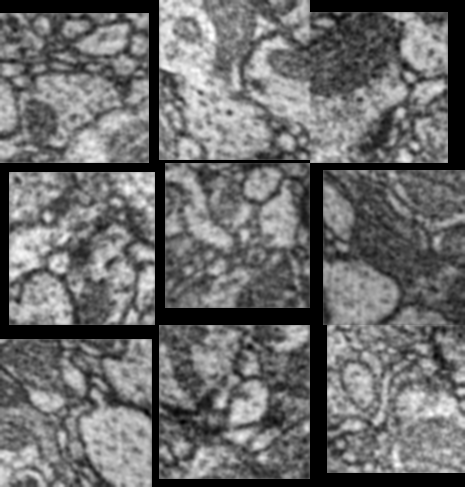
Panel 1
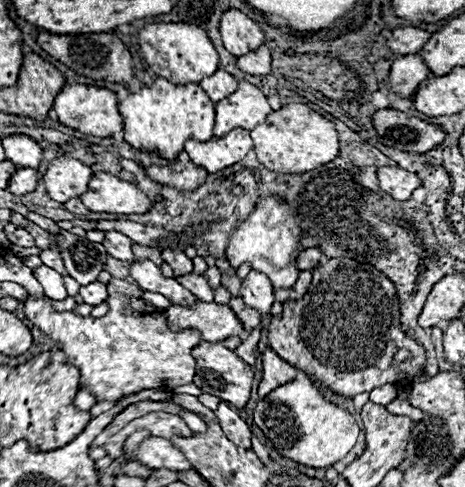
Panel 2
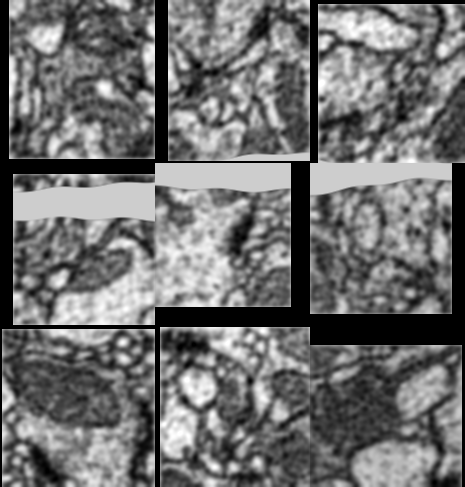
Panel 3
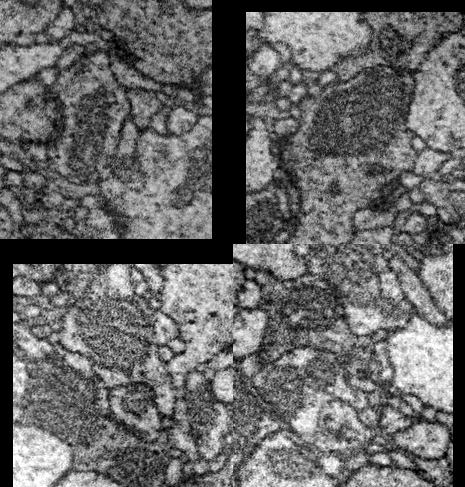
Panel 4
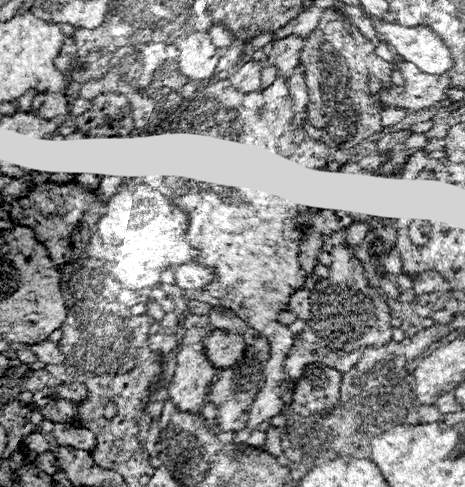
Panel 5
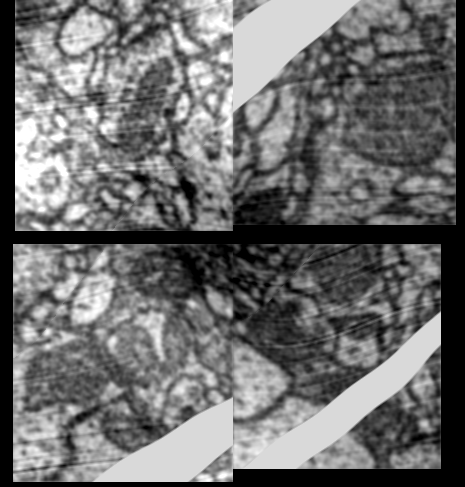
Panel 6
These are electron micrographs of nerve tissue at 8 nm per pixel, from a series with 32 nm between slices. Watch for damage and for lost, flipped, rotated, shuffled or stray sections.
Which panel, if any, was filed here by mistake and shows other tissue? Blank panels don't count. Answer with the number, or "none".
2

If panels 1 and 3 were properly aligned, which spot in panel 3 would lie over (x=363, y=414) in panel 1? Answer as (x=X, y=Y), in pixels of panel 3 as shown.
(x=374, y=258)

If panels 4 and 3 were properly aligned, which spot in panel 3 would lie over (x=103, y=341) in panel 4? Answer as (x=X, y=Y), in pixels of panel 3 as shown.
(x=316, y=352)

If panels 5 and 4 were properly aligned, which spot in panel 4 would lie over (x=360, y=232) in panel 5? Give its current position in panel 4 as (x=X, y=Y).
(x=62, y=228)

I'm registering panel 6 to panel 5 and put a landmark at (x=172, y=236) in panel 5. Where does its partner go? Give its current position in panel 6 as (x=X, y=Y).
(x=89, y=456)

